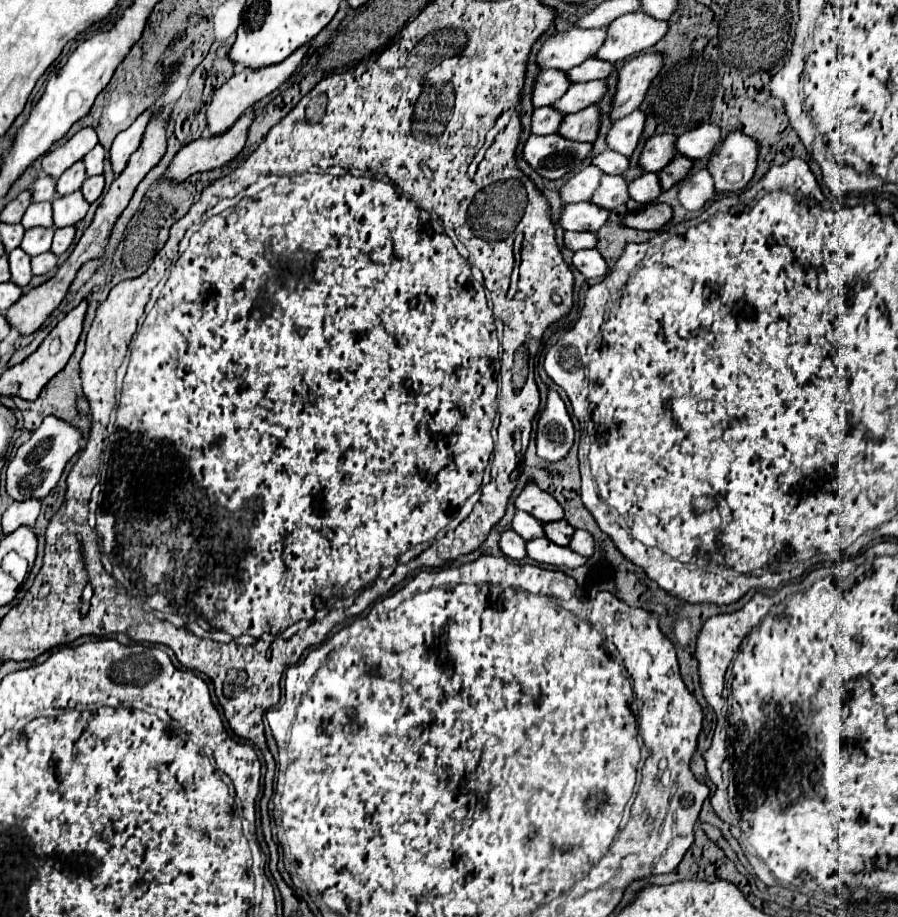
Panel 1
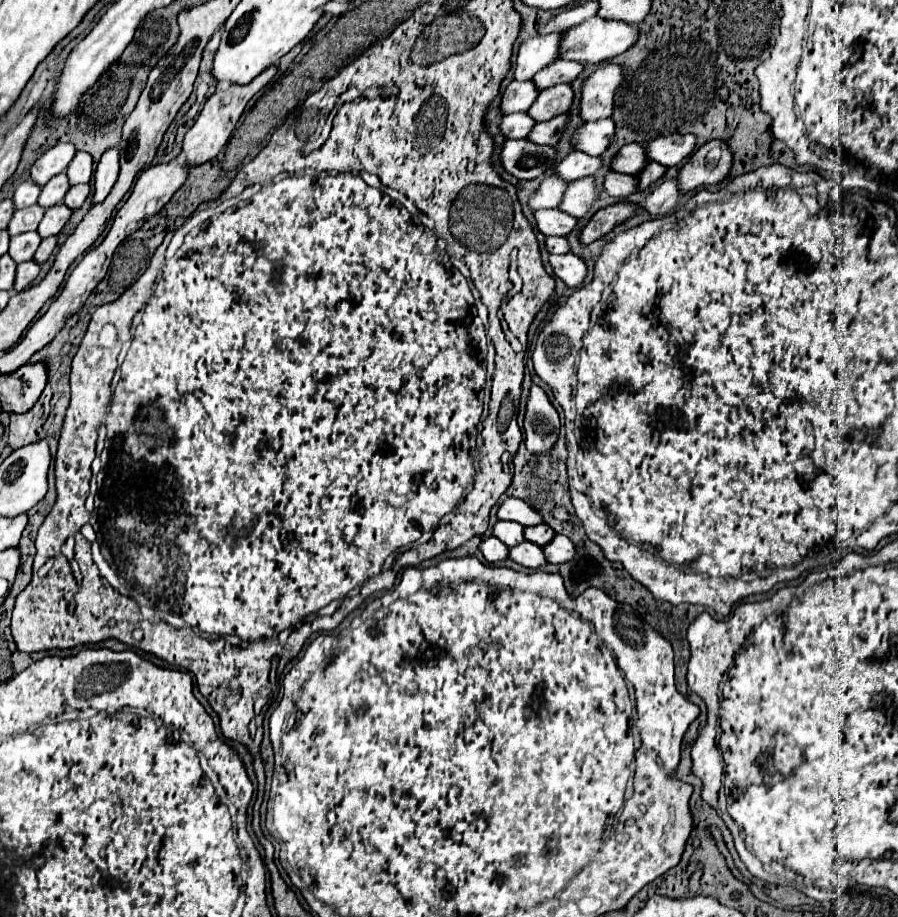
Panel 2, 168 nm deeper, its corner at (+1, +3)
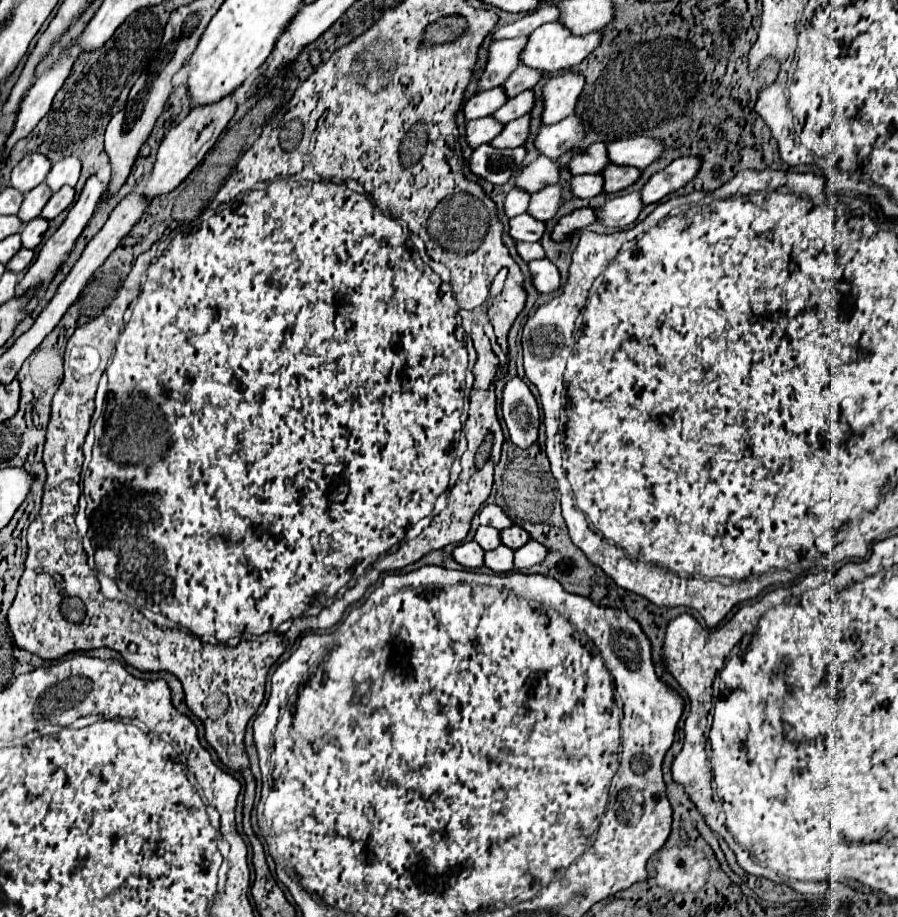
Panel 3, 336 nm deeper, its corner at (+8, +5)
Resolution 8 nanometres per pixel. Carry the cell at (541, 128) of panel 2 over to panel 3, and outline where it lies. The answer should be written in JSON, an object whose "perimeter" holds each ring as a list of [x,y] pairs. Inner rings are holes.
{"perimeter":[[[522,116],[518,120],[508,122],[502,134],[496,136],[490,144],[498,148],[518,148],[518,146],[524,146],[528,134],[530,134],[530,116]]]}

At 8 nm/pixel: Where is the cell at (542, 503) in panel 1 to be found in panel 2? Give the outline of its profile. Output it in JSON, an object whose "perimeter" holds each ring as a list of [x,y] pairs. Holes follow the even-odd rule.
{"perimeter":[[[507,498],[497,510],[497,518],[511,520],[521,526],[541,524],[541,516],[537,516],[537,512],[533,512],[533,508],[529,508],[523,500],[517,500],[517,498]]]}

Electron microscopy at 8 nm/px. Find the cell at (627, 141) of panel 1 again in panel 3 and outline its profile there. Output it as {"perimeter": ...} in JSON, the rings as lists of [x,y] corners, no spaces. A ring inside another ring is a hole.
{"perimeter":[[[576,114],[560,120],[558,124],[544,126],[538,136],[536,136],[536,148],[548,156],[548,158],[558,158],[564,152],[572,150],[586,138],[586,130],[582,124],[582,118]]]}

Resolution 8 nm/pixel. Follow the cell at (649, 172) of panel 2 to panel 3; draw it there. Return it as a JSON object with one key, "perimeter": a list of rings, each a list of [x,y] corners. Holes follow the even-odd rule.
{"perimeter":[[[606,166],[602,176],[604,176],[604,192],[620,192],[626,190],[628,186],[632,186],[638,178],[640,178],[640,170],[632,168],[632,166]]]}

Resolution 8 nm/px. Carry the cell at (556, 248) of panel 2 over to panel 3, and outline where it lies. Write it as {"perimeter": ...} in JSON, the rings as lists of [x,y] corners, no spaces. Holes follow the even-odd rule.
{"perimeter":[[[518,242],[516,248],[518,248],[518,254],[520,254],[526,262],[530,262],[530,260],[534,260],[534,258],[544,258],[544,256],[546,256],[546,252],[544,252],[544,248],[542,248],[540,242]]]}

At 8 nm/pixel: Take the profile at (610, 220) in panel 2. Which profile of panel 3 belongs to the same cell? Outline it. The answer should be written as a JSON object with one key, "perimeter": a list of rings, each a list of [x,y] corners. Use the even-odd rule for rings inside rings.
{"perimeter":[[[592,208],[574,210],[572,214],[568,214],[568,216],[558,220],[558,224],[552,230],[552,238],[554,238],[554,242],[564,242],[574,232],[578,232],[578,230],[582,230],[582,228],[594,224],[594,222],[596,222],[596,218],[594,218],[594,210]]]}

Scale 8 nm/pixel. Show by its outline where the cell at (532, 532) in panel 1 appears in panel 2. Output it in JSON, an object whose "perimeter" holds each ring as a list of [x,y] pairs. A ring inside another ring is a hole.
{"perimeter":[[[497,522],[493,526],[493,532],[491,532],[495,538],[499,538],[505,546],[517,546],[521,542],[525,542],[523,538],[523,528],[521,524],[513,524],[513,522]]]}

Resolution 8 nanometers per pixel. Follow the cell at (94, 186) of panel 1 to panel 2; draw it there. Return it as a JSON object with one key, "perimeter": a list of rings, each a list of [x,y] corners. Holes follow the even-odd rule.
{"perimeter":[[[77,184],[77,186],[71,186],[69,192],[65,194],[63,204],[69,206],[71,210],[77,210],[77,208],[81,208],[81,204],[83,204],[85,198],[89,196],[89,192],[91,192],[91,186],[89,186],[89,184]]]}

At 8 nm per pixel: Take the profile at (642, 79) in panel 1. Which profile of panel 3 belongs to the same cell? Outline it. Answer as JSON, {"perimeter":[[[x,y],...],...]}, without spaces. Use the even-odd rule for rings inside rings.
{"perimeter":[[[564,72],[560,76],[550,76],[544,86],[544,124],[554,124],[570,114],[574,114],[574,106],[582,94],[582,86],[586,78],[578,72]]]}

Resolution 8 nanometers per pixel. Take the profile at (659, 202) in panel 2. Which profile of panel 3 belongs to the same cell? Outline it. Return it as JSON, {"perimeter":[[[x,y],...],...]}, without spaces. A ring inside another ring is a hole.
{"perimeter":[[[632,192],[632,194],[624,194],[624,196],[616,196],[608,200],[604,208],[596,208],[596,216],[604,224],[612,228],[620,228],[620,226],[632,224],[638,218],[638,214],[642,212],[642,208],[644,208],[642,194]]]}

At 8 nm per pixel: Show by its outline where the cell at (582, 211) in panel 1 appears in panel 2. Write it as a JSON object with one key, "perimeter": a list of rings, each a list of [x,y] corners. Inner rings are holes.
{"perimeter":[[[557,208],[537,210],[535,222],[537,222],[537,230],[543,236],[567,236],[577,224],[577,220],[573,220],[573,216],[561,214],[561,210],[557,210]]]}

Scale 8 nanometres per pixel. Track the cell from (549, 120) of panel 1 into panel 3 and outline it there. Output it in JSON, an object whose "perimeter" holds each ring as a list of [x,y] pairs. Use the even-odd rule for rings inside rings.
{"perimeter":[[[486,116],[486,118],[478,118],[478,120],[470,120],[466,124],[466,138],[468,138],[468,144],[472,148],[480,146],[480,144],[488,144],[490,140],[494,140],[500,132],[502,132],[502,122],[498,122],[496,118],[492,116]]]}

